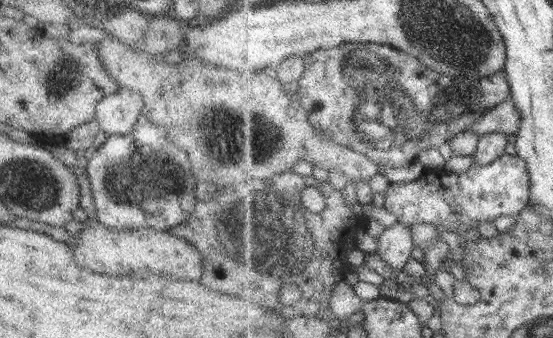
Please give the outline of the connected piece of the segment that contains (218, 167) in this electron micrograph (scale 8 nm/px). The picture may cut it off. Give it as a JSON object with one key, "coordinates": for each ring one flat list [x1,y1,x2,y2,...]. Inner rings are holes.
{"coordinates":[[112,36,96,37,95,51,102,69,109,74,119,88,129,88,141,94,143,99,142,118,166,129,169,142,182,149,191,164,191,171,197,181,231,185,245,179,267,179,277,173,293,169,299,160,307,160,313,165,327,167,331,172,343,175,343,191,355,191,355,181,368,181,382,170,369,156,353,149,325,141,309,122,309,114,301,113,301,103,291,101,281,81,275,79,270,70,259,73,237,73,225,67,215,67,208,63,186,57,176,64,166,64,151,55,138,53,136,49,125,47],[175,77,183,77,183,93,175,93]]}

